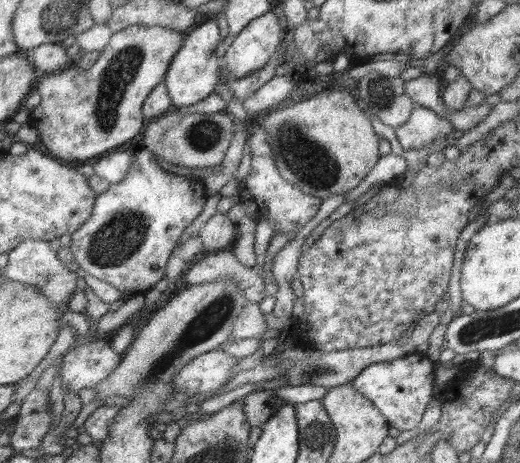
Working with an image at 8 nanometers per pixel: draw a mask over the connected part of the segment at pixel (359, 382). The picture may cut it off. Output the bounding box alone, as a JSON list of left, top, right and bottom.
[350,351,434,430]

